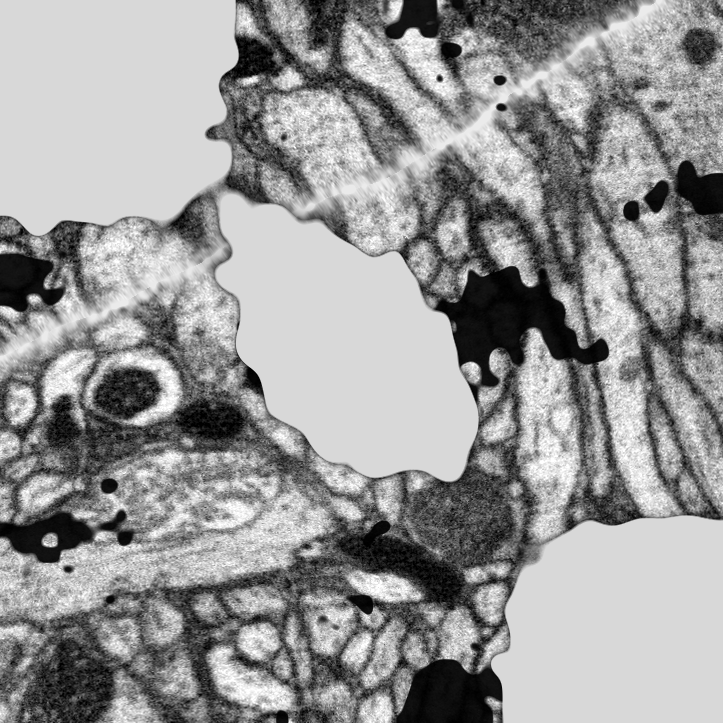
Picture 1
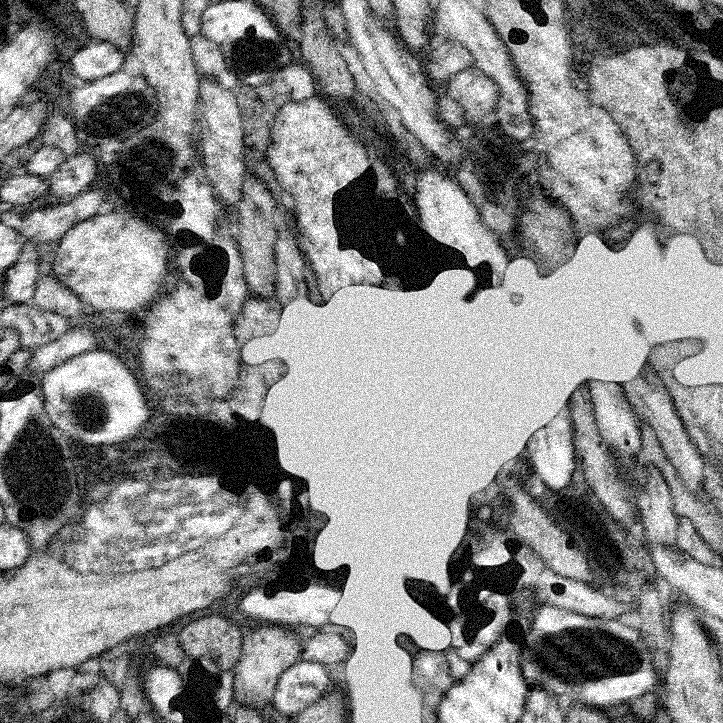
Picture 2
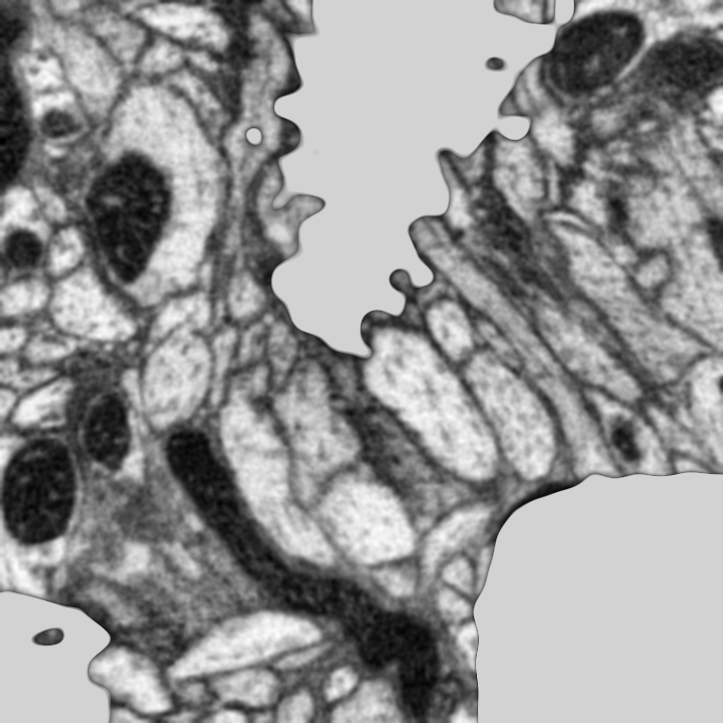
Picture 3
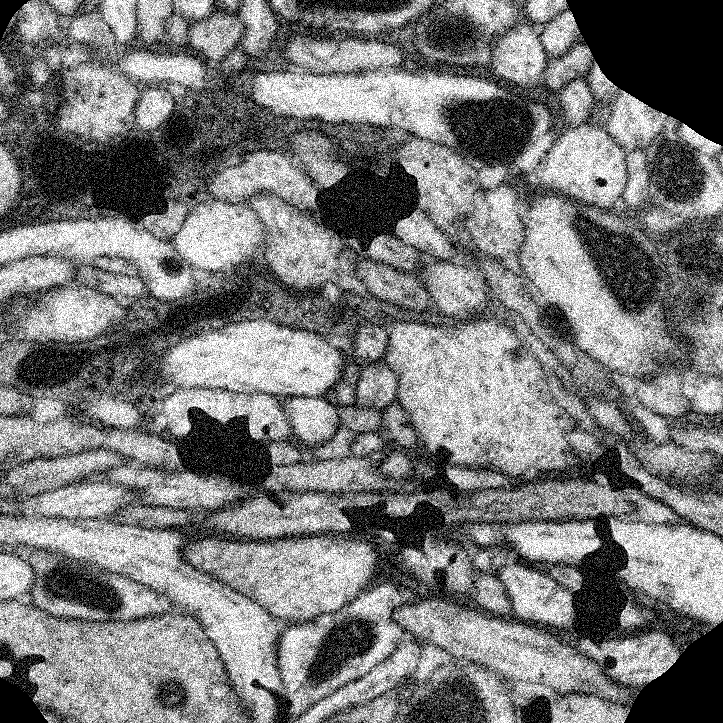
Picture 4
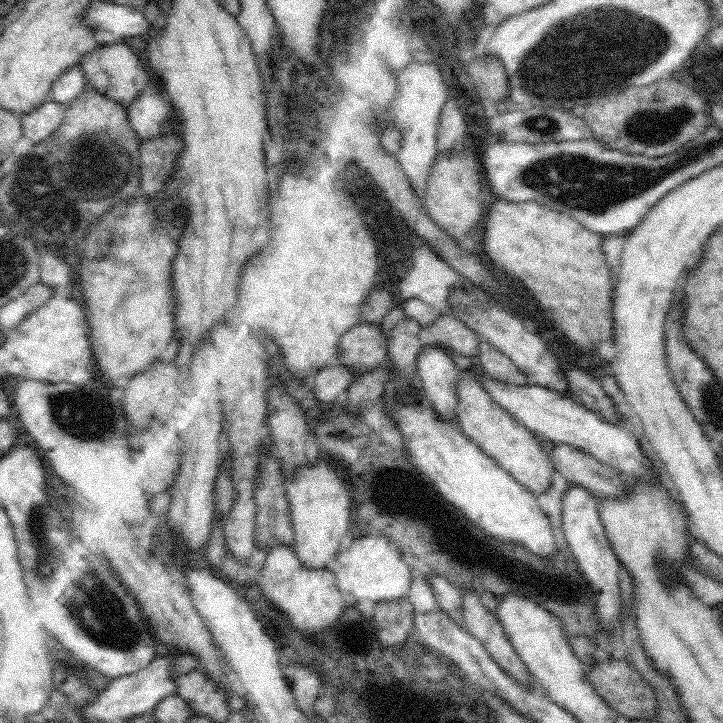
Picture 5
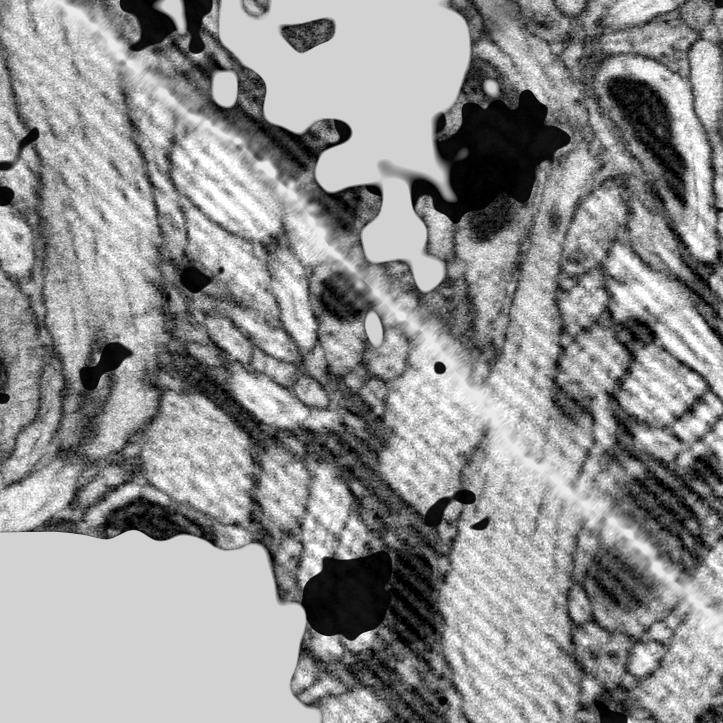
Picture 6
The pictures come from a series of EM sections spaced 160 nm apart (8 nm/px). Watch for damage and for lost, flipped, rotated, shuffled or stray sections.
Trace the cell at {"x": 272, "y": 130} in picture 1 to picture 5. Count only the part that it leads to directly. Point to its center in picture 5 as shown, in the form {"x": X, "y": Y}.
{"x": 303, "y": 284}

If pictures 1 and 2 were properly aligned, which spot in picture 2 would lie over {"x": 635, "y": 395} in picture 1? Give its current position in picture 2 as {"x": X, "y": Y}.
{"x": 626, "y": 420}

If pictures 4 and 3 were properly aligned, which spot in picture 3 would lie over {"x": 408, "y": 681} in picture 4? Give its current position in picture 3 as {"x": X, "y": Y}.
{"x": 562, "y": 133}

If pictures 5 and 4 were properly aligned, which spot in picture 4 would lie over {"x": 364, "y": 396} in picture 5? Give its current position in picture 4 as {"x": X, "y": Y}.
{"x": 332, "y": 333}

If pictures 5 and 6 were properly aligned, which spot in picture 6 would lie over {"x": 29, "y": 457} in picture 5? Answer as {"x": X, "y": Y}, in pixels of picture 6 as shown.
{"x": 686, "y": 281}

